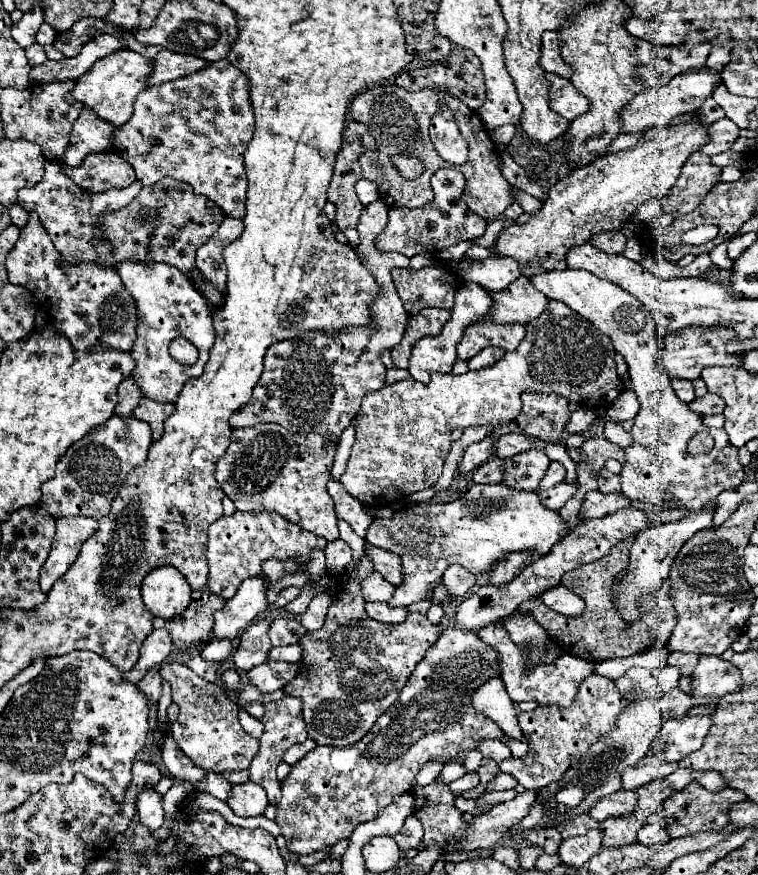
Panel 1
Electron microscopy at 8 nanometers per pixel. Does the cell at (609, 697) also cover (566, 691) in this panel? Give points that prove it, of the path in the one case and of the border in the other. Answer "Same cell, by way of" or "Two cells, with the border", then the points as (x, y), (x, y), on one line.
Two cells, with the border (539, 705), (557, 705), (559, 708), (567, 709), (574, 702), (574, 699), (578, 694), (578, 687), (582, 684), (582, 681), (593, 674)

